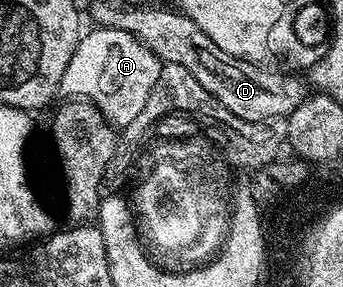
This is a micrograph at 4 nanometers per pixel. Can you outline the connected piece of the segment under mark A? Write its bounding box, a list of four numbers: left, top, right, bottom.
[59,27,162,129]

